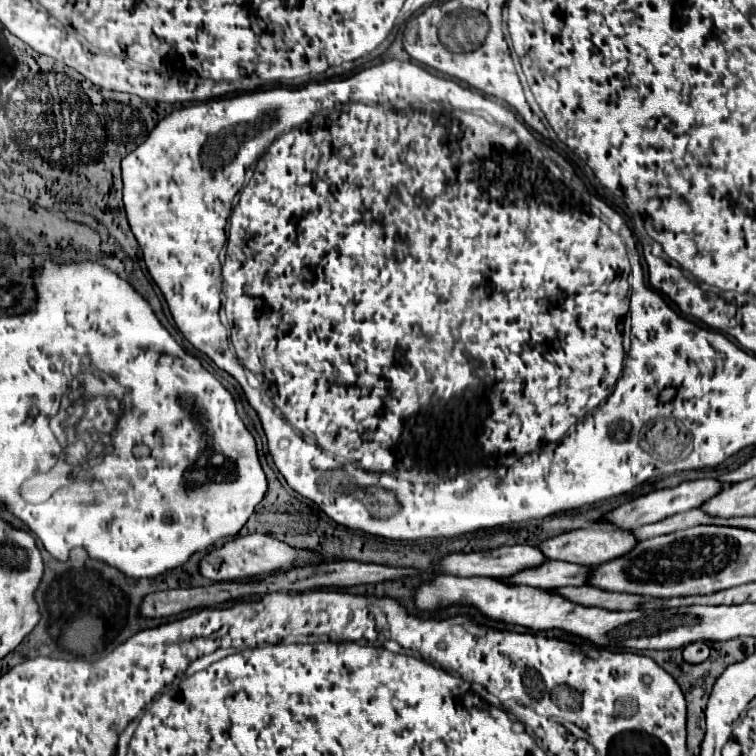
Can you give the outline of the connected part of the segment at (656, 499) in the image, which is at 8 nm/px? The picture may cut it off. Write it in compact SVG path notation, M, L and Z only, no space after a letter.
M702 478L702 480L692 480L692 482L682 482L680 486L676 488L666 488L666 490L656 490L656 492L650 492L650 494L644 494L628 504L622 504L620 508L612 510L610 514L606 514L604 518L618 524L620 528L638 528L642 524L652 524L652 522L658 522L658 520L664 520L666 516L672 516L672 514L678 514L678 512L688 512L688 510L694 510L694 508L700 508L706 500L714 498L718 492L722 492L726 488L726 484L718 482L716 478Z

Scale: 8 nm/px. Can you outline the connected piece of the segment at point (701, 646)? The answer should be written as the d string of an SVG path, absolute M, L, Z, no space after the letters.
M694 642L694 644L690 644L690 646L684 648L682 656L684 656L686 662L698 664L698 662L704 662L704 660L710 656L710 648L708 648L708 644L704 644L704 642Z

